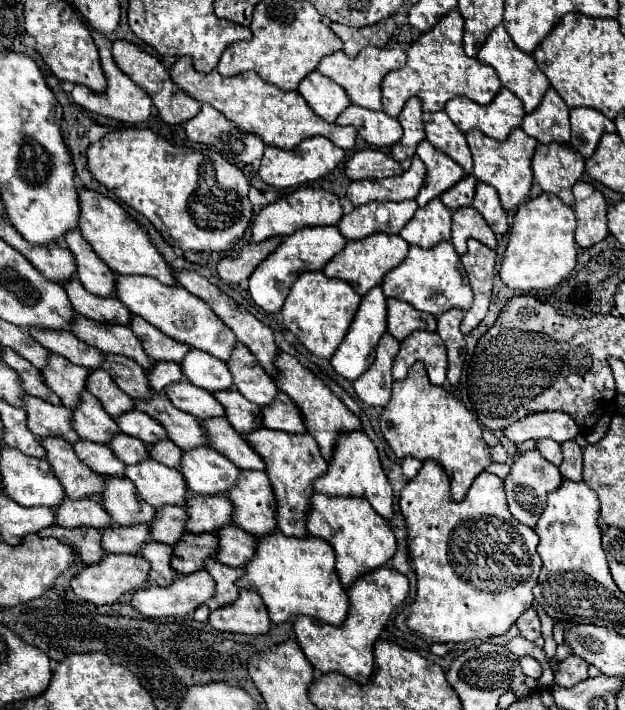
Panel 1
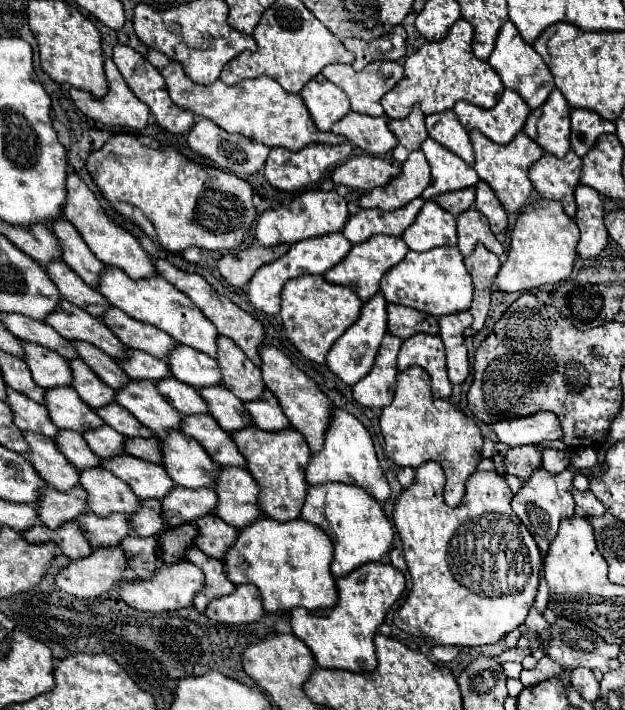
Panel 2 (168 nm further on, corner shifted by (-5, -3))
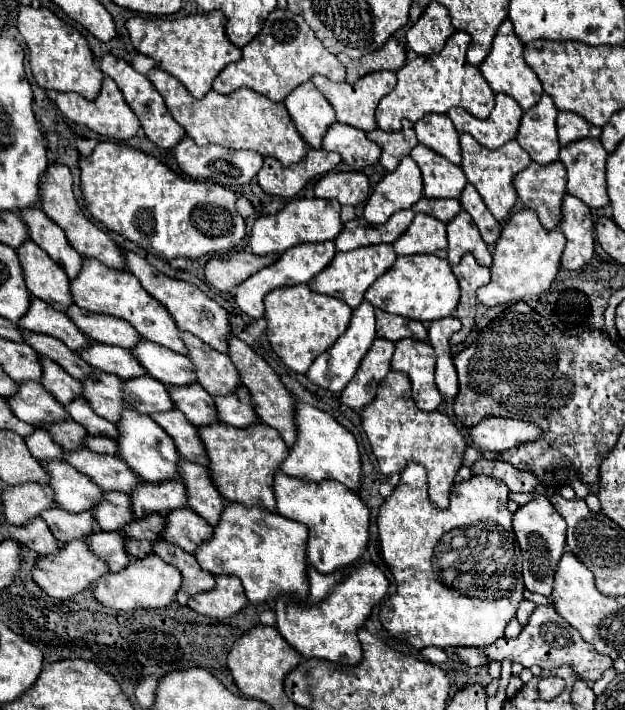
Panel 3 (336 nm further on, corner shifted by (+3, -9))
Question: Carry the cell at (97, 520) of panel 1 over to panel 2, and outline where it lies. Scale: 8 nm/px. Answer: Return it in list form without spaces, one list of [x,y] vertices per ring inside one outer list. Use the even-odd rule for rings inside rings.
[[[45,487],[37,505],[39,519],[49,529],[57,529],[63,523],[77,521],[79,515],[87,513],[87,493],[81,487],[61,493],[53,487]]]

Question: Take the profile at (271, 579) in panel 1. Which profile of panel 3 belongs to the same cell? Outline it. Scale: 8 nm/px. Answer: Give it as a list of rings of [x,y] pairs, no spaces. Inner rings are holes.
[[[227,503],[221,511],[219,523],[213,527],[213,535],[203,545],[197,545],[193,553],[197,563],[213,575],[235,575],[245,587],[249,603],[259,605],[267,599],[275,599],[281,593],[307,595],[307,527],[285,519],[277,511],[259,507],[245,507],[239,503]]]

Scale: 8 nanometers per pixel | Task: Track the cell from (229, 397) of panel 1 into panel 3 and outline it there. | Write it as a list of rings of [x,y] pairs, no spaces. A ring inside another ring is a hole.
[[[199,383],[185,385],[185,387],[169,387],[167,391],[171,395],[173,405],[195,427],[203,427],[203,425],[211,425],[211,423],[219,421],[217,413],[215,413],[213,397]]]

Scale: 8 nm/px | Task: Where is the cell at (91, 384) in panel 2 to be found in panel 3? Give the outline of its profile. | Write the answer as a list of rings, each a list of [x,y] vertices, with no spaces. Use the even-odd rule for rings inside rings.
[[[39,357],[39,363],[41,363],[41,369],[43,369],[43,385],[45,385],[45,389],[61,405],[71,403],[77,395],[81,395],[81,383],[77,379],[73,379],[67,371],[57,367],[57,363],[53,363],[47,357]]]

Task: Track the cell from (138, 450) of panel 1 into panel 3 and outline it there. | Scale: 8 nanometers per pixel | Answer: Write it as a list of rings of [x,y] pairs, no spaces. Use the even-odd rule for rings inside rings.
[[[65,419],[65,423],[57,423],[57,427],[43,427],[45,431],[49,431],[51,439],[61,445],[63,449],[79,449],[83,447],[83,439],[85,439],[85,429],[77,423],[73,423],[73,419]]]

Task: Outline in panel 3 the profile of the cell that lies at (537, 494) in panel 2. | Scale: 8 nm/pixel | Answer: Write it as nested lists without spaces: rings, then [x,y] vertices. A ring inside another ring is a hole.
[[[537,495],[527,505],[519,507],[513,513],[513,531],[517,543],[523,553],[523,579],[525,587],[533,593],[541,593],[549,597],[553,593],[553,575],[557,571],[557,563],[565,553],[565,519],[553,509],[547,497]]]

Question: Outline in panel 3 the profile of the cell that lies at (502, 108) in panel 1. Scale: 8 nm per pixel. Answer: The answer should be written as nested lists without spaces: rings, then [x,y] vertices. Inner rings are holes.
[[[499,93],[495,97],[495,109],[487,119],[477,119],[465,109],[457,107],[447,113],[459,133],[471,133],[483,147],[499,149],[507,141],[515,139],[519,131],[519,121],[523,117],[523,109],[513,97]]]

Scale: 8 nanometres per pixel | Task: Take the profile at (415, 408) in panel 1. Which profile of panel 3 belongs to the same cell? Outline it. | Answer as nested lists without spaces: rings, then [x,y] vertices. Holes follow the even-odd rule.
[[[391,371],[379,383],[373,403],[363,407],[361,411],[361,425],[363,431],[367,433],[373,455],[383,475],[401,473],[409,461],[417,461],[427,471],[431,503],[435,503],[439,509],[449,507],[449,491],[461,467],[467,443],[447,415],[439,411],[427,413],[417,409],[415,401],[411,399],[411,381],[407,379],[405,373]]]

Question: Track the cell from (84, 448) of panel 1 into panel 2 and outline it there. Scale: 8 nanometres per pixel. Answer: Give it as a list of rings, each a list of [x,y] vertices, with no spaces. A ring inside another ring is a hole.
[[[61,431],[55,439],[57,447],[61,449],[61,453],[65,453],[65,457],[77,467],[77,469],[89,469],[89,467],[99,467],[101,465],[101,457],[97,457],[87,441],[83,439],[81,433],[73,433],[73,431]]]

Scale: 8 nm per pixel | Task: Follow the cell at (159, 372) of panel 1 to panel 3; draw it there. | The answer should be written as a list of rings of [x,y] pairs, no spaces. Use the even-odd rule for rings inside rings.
[[[89,343],[81,351],[77,351],[81,359],[85,359],[91,367],[97,367],[105,373],[117,375],[119,379],[127,381],[133,377],[145,375],[139,361],[131,355],[129,349],[117,345],[103,345],[103,343]]]

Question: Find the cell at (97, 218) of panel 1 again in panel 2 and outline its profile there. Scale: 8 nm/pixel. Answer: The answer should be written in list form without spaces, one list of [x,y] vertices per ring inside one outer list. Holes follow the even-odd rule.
[[[71,173],[67,177],[67,197],[69,199],[63,207],[63,217],[77,227],[77,231],[81,233],[81,237],[85,239],[85,243],[89,245],[89,249],[95,253],[97,259],[101,259],[109,267],[117,267],[117,269],[125,271],[131,279],[157,277],[157,269],[155,269],[151,257],[147,255],[147,251],[141,247],[139,239],[133,233],[119,227],[117,223],[113,223],[113,219],[109,219],[101,211],[97,197],[89,191],[89,187],[79,179],[77,173]]]

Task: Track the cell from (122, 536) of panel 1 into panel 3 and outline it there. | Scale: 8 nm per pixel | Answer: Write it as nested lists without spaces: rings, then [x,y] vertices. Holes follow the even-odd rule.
[[[51,507],[49,511],[41,511],[39,517],[49,525],[51,533],[61,543],[71,539],[85,539],[97,529],[95,519],[89,511],[73,515],[69,511],[61,511],[61,507]]]

